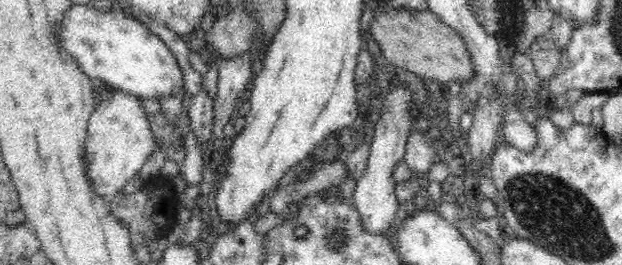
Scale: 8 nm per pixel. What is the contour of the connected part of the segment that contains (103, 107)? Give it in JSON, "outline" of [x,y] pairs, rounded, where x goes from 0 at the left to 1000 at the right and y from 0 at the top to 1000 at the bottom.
{"outline":[[[172,336],[162,351],[143,449],[135,585],[138,657],[154,728],[174,755],[227,645],[256,551],[225,381],[222,362]]]}

